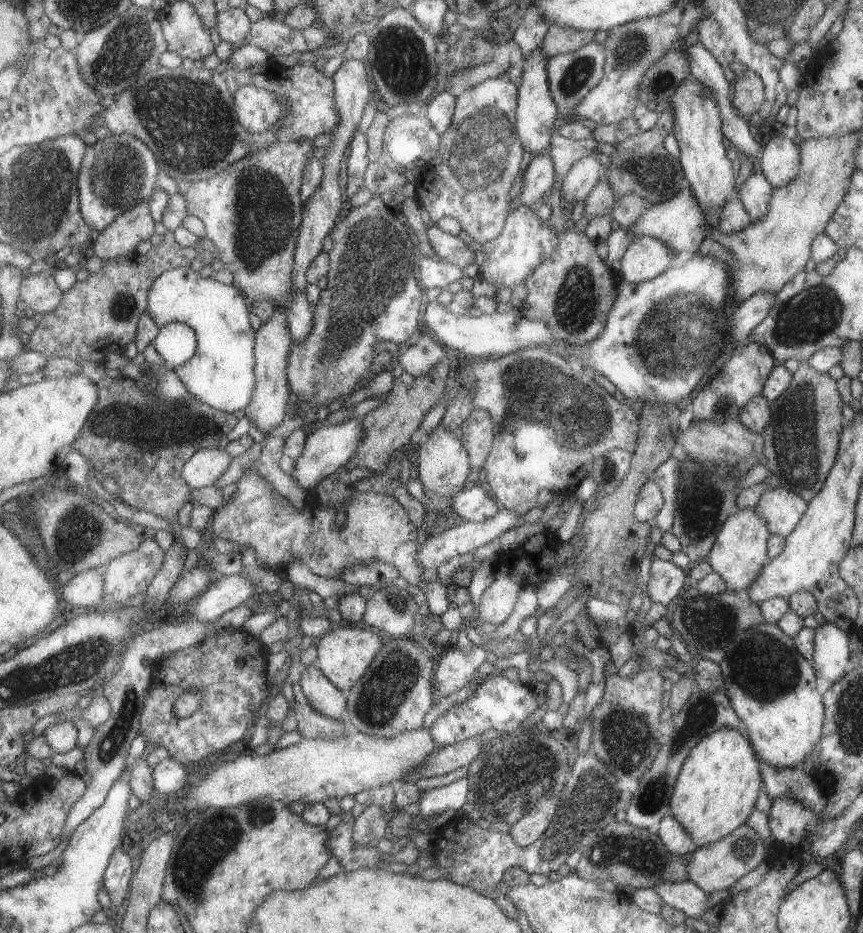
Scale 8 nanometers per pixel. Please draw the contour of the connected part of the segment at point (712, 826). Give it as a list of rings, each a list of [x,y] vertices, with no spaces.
[[[721,728],[699,742],[685,760],[671,796],[671,814],[681,820],[699,848],[709,846],[743,826],[759,796],[761,782],[763,774],[759,774],[757,756],[747,736],[739,728]]]

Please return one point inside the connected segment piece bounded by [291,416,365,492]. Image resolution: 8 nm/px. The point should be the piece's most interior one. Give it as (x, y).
(329, 449)

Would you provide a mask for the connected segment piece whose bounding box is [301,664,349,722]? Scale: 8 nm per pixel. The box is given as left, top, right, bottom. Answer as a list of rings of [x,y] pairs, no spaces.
[[[315,664],[311,668],[303,668],[301,686],[305,690],[305,696],[309,698],[309,704],[317,712],[339,722],[343,720],[349,706],[349,694],[337,688]]]

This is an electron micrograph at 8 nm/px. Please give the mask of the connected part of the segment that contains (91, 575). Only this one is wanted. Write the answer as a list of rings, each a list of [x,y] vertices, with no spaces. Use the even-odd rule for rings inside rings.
[[[109,564],[77,574],[77,578],[73,578],[73,582],[69,582],[67,588],[63,590],[65,600],[71,602],[73,606],[83,606],[87,610],[91,606],[99,608],[105,598],[107,570],[109,570]]]

